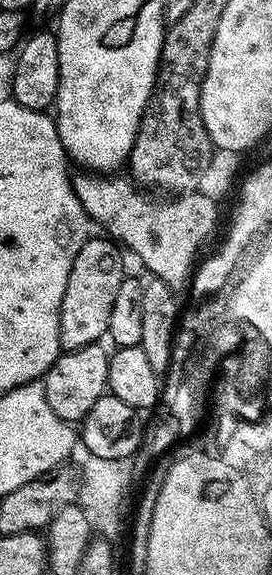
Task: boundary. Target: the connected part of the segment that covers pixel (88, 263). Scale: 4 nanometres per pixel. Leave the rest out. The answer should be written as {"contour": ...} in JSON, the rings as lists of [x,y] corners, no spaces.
{"contour":[[[87,238],[84,246],[80,246],[80,254],[76,254],[76,262],[72,262],[72,270],[68,270],[68,286],[64,286],[64,302],[60,302],[60,342],[63,349],[75,352],[89,344],[97,344],[108,333],[108,318],[112,318],[112,306],[116,302],[116,294],[120,291],[120,282],[127,279],[128,272],[122,265],[119,245],[109,238],[94,240]]]}

